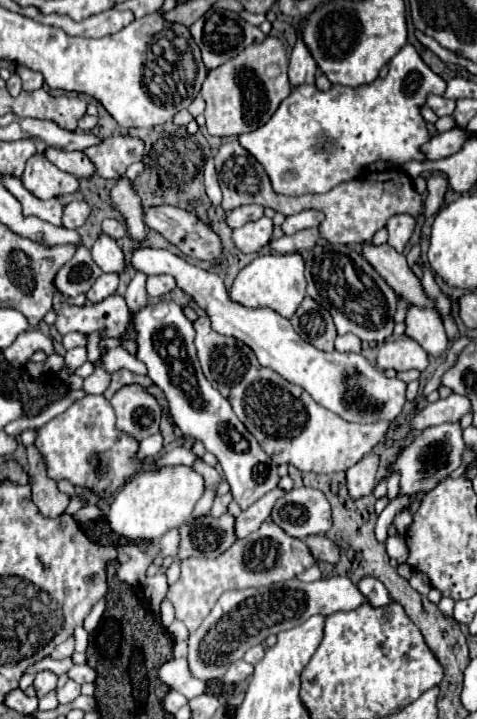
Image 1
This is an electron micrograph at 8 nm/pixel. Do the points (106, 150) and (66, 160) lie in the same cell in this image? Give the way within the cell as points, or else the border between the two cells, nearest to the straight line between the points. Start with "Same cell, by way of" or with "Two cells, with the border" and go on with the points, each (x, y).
Two cells, with the border (83, 151), (83, 153), (95, 164), (95, 167), (97, 168), (97, 177)

